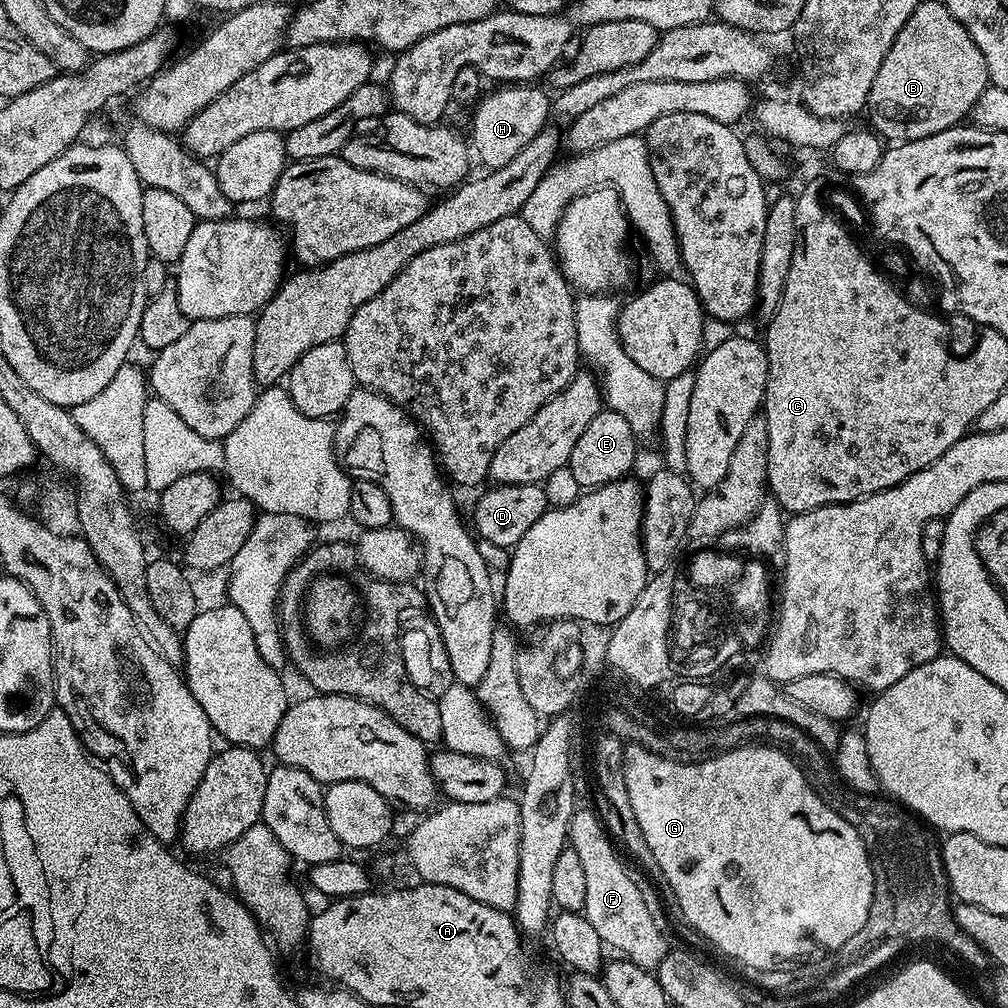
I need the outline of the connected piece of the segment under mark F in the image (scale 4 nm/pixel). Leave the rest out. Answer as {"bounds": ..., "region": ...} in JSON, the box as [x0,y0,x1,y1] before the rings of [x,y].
{"bounds":[567,807,670,970],"region":[[[577,807],[570,818],[567,843],[578,854],[586,873],[586,902],[582,914],[590,922],[590,926],[598,930],[611,951],[612,948],[616,951],[613,953],[649,970],[659,968],[662,958],[666,958],[670,951],[670,944],[664,937],[663,930],[656,925],[656,920],[644,901],[643,890],[624,869],[603,822],[590,809]]]}

